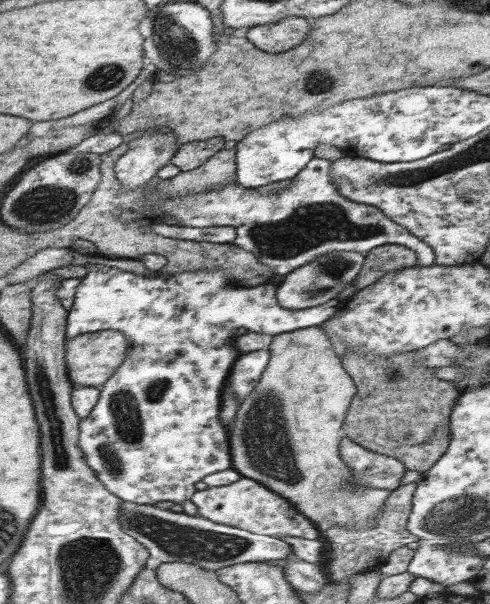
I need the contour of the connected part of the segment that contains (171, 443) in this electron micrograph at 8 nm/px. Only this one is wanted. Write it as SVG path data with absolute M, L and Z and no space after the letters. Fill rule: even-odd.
M96 264L88 266L89 272L84 277L77 293L77 300L74 308L72 308L68 323L68 338L76 338L83 334L97 333L105 330L120 330L128 336L128 340L132 342L132 348L128 351L127 361L119 368L118 372L112 379L101 387L102 397L100 403L96 405L90 417L83 419L82 431L80 431L80 446L86 454L88 464L100 474L100 480L108 486L108 490L112 490L120 499L135 504L156 505L158 502L171 501L180 504L186 500L193 501L195 494L199 491L198 482L202 482L206 476L220 472L230 468L230 454L228 454L228 436L224 426L220 424L222 411L220 410L220 392L222 386L230 374L230 368L235 366L239 360L240 351L236 350L235 339L236 333L241 328L248 328L248 332L266 333L276 336L280 333L290 332L310 328L312 326L321 326L325 323L338 308L340 301L333 299L324 305L307 308L304 310L292 310L282 305L278 306L276 302L276 284L268 282L267 284L256 287L243 287L240 284L228 279L227 268L220 266L208 266L208 269L198 269L197 271L184 271L170 276L142 276L134 272L121 271L118 272L111 268L104 268L104 264ZM202 322L210 322L214 326L210 326L212 330L208 330L208 326L202 326Z

